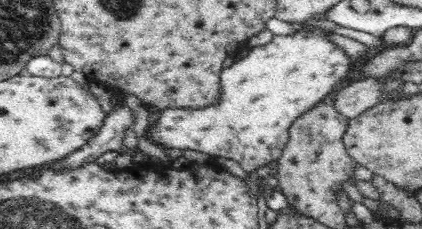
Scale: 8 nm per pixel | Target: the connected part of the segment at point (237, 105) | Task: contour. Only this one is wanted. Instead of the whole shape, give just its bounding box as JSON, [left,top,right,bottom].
[148,27,354,173]

